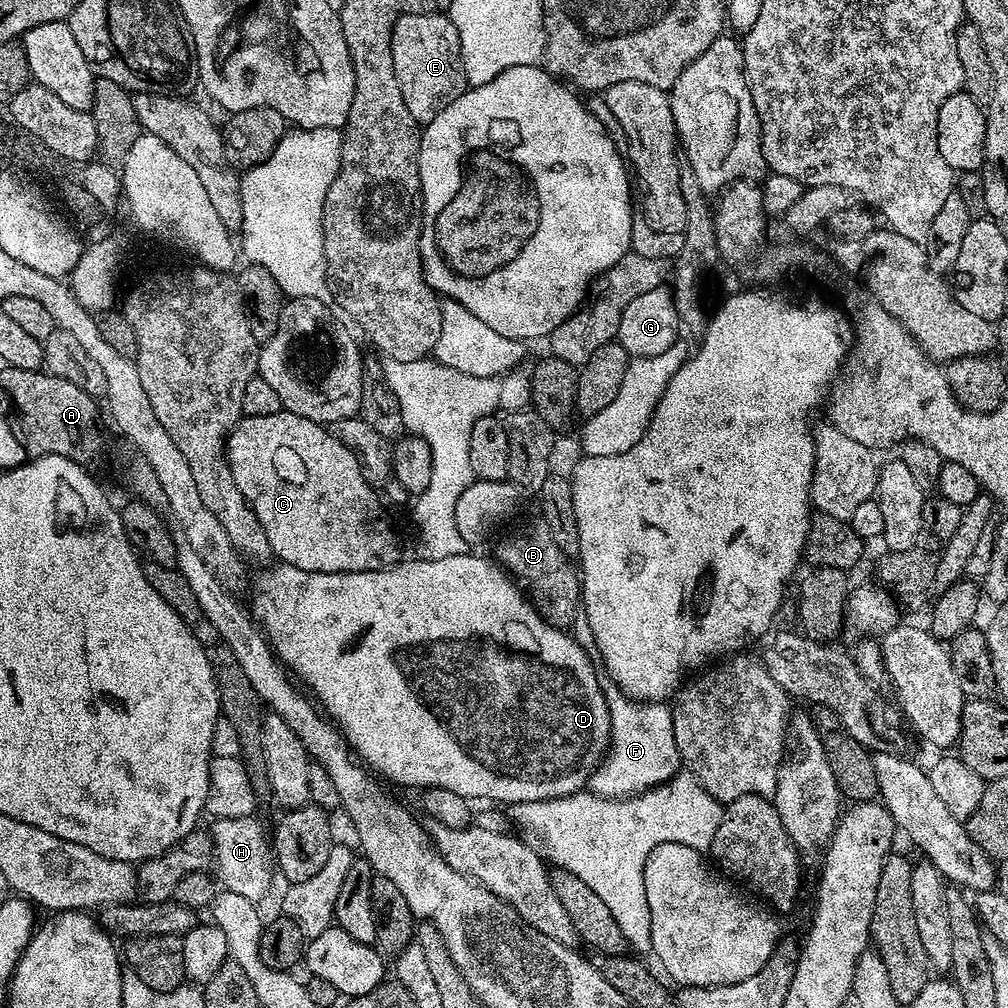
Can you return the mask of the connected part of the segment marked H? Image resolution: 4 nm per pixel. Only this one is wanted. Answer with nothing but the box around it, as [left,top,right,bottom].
[210,815,274,902]

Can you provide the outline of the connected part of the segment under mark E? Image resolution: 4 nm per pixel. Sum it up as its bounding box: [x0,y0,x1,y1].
[390,11,466,126]

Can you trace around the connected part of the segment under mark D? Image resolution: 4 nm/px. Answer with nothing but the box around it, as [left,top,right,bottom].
[250,552,611,806]

